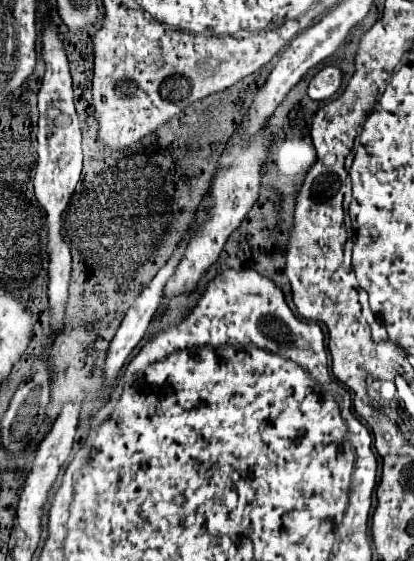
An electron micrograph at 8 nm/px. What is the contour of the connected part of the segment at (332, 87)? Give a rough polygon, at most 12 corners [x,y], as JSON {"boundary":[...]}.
{"boundary":[[323,67],[309,81],[309,97],[329,99],[341,85],[341,71]]}

